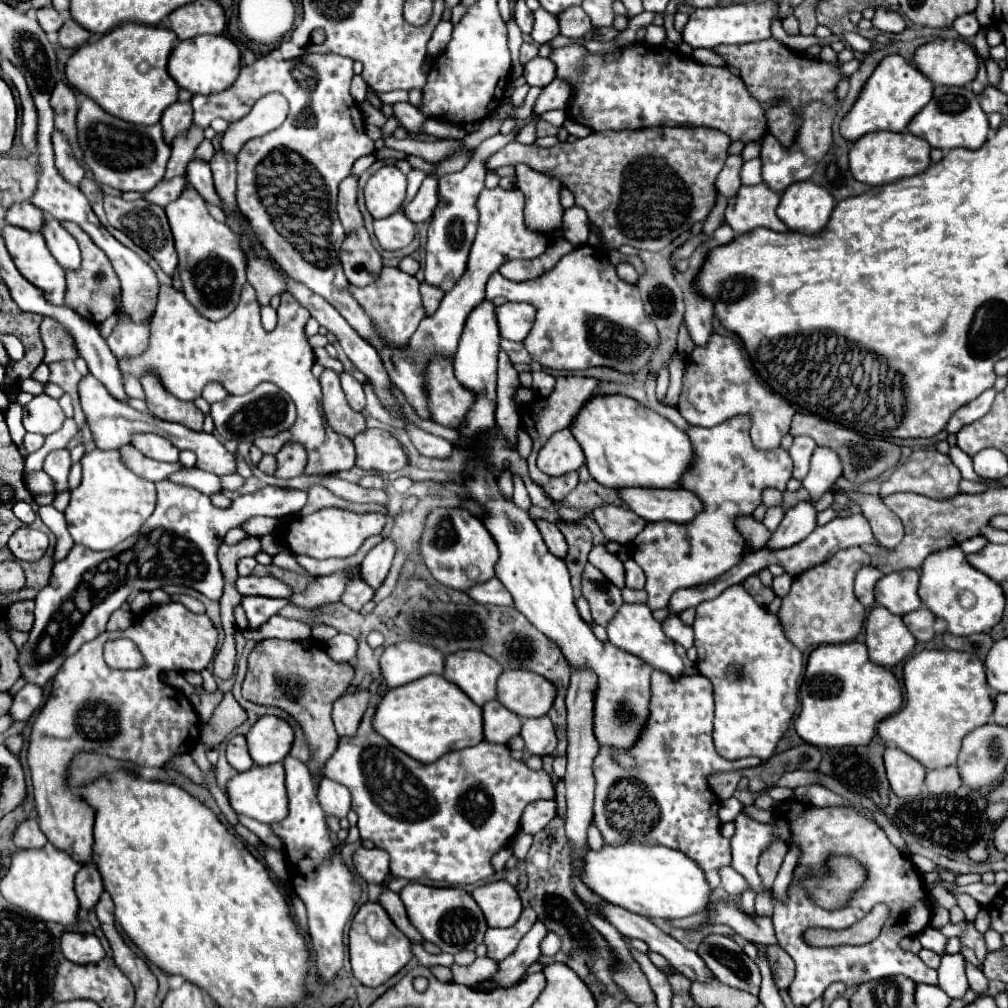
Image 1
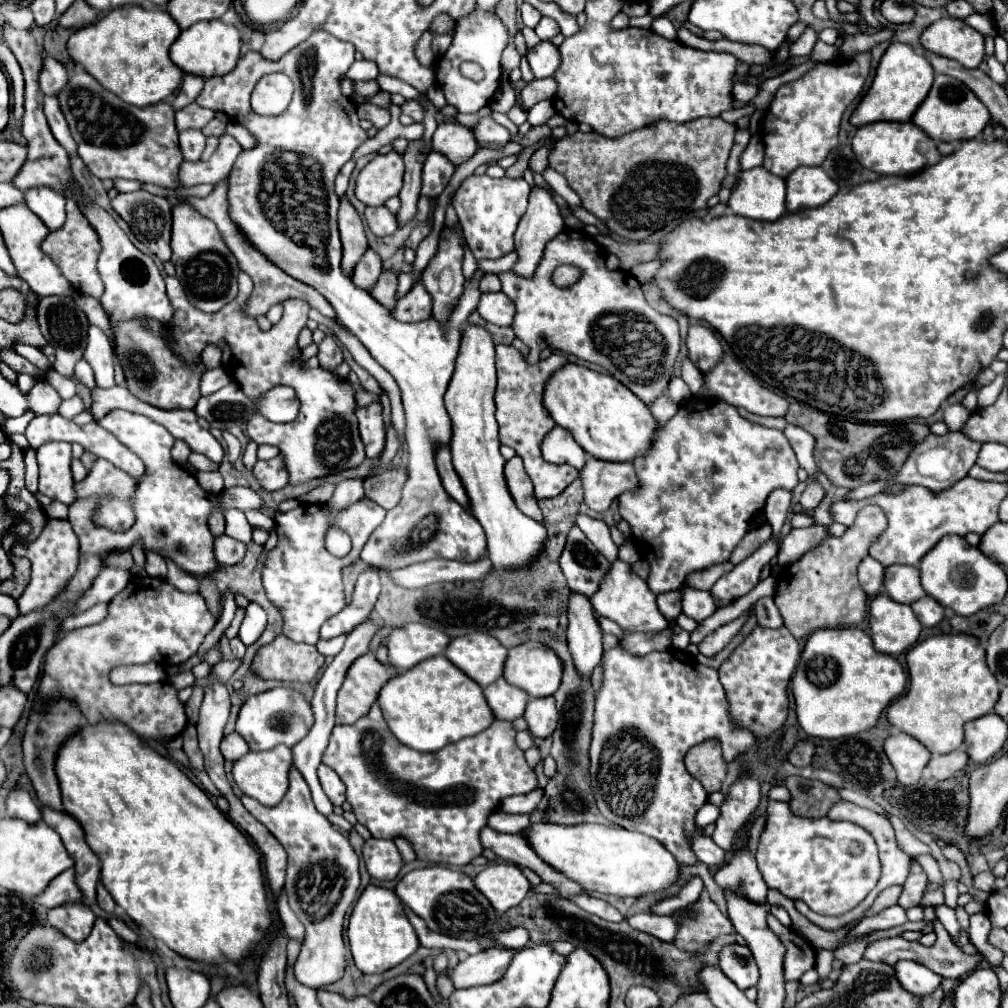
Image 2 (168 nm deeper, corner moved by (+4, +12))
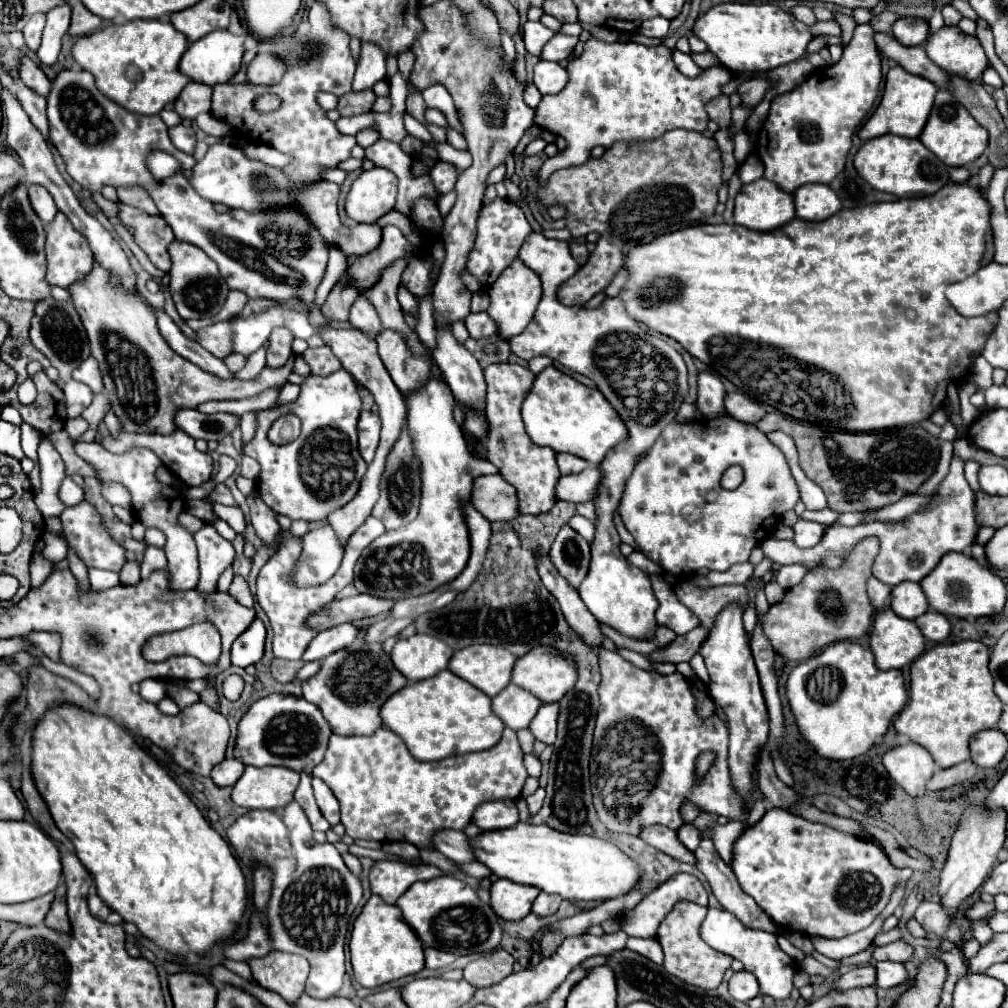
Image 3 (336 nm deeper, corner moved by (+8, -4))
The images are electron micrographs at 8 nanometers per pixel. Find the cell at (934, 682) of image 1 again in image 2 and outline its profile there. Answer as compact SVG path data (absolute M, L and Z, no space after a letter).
M942 634L942 636L930 636L916 646L912 646L906 654L906 664L908 664L908 674L910 674L910 688L908 694L898 698L894 704L888 706L886 718L892 726L900 728L902 732L910 734L918 742L922 742L930 754L948 754L956 748L962 746L964 740L964 724L988 714L1000 694L998 682L992 676L992 672L986 666L986 656L984 656L984 646L980 644L978 638L970 634Z

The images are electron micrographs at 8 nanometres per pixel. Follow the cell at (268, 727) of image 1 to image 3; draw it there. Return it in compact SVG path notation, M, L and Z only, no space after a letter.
M274 692L258 698L244 714L238 726L234 758L246 766L284 766L310 774L312 768L322 762L330 736L330 724L316 704L302 696Z

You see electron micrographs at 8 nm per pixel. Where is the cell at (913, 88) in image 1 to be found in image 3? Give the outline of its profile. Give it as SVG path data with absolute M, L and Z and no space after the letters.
M900 66L890 68L890 72L886 74L886 90L884 90L882 102L876 108L876 112L868 118L868 122L862 126L862 130L858 132L860 140L870 140L870 138L876 138L888 132L900 134L904 138L918 138L928 122L936 92L938 88L930 80L904 72Z

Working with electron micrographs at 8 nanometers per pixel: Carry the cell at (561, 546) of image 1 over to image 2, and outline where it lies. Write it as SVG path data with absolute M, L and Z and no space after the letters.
M514 456L512 460L506 462L506 468L504 468L504 476L508 480L508 490L512 492L512 498L516 502L516 506L530 518L534 518L536 522L544 524L544 514L542 510L538 508L538 500L534 496L534 486L532 486L532 480L528 478L528 474L524 472L524 466L522 466L522 458L520 456Z

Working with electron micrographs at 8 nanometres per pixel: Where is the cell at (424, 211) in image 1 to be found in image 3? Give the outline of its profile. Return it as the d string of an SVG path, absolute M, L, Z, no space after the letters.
M438 160L438 162L430 168L430 176L432 176L432 180L434 180L434 184L436 184L436 188L438 188L440 194L446 194L446 192L454 190L456 180L458 180L458 174L460 174L460 172L458 172L452 164L442 162L442 160Z

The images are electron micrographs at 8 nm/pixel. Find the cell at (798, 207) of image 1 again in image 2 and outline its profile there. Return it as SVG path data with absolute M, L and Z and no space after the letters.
M802 166L786 178L786 210L800 212L822 206L838 192L838 184L820 166Z

